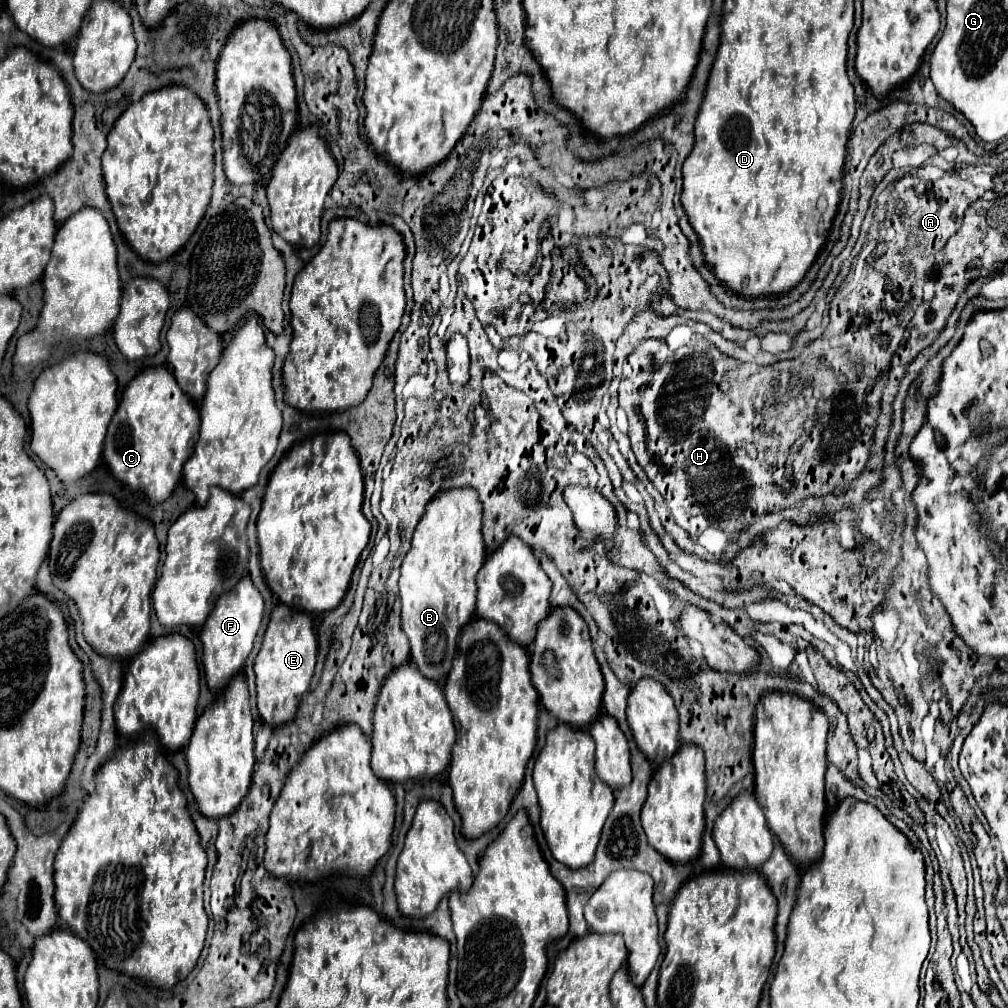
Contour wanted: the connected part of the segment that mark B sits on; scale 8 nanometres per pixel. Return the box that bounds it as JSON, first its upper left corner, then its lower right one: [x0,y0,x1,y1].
[400,489,484,683]

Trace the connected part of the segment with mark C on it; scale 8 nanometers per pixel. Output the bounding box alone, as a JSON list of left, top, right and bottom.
[102,365,198,503]

